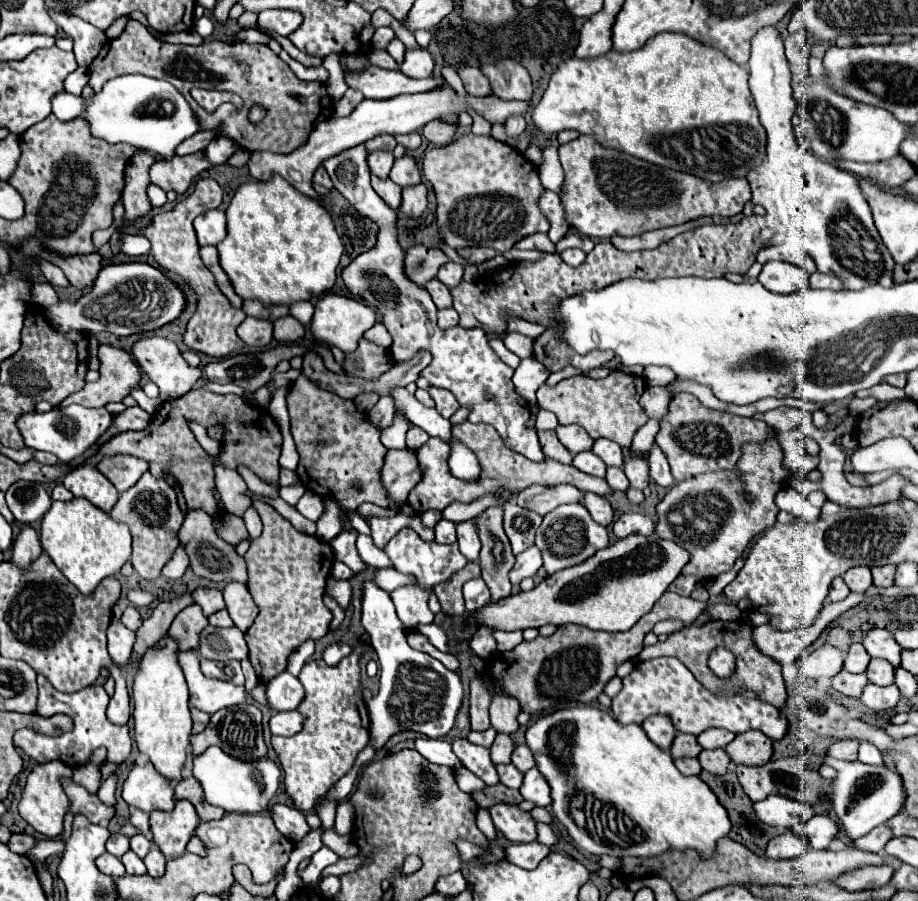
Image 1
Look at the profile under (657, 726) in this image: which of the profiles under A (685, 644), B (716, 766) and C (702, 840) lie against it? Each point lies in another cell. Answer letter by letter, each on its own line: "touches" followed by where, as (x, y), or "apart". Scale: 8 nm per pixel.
A: apart
B: apart
C: touches (652, 741)

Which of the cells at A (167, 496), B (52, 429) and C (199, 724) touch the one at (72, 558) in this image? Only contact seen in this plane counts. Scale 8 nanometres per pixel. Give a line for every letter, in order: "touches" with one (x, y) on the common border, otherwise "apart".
A: touches (129, 530)
B: apart
C: apart

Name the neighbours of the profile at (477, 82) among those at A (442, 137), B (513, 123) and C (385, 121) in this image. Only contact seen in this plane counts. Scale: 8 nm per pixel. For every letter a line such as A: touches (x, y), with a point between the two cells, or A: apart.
A: apart
B: apart
C: touches (479, 96)

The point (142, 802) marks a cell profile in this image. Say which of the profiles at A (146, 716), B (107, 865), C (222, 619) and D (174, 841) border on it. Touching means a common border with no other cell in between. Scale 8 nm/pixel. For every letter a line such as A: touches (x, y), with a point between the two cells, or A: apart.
A: touches (158, 772)
B: apart
C: apart
D: touches (165, 810)

